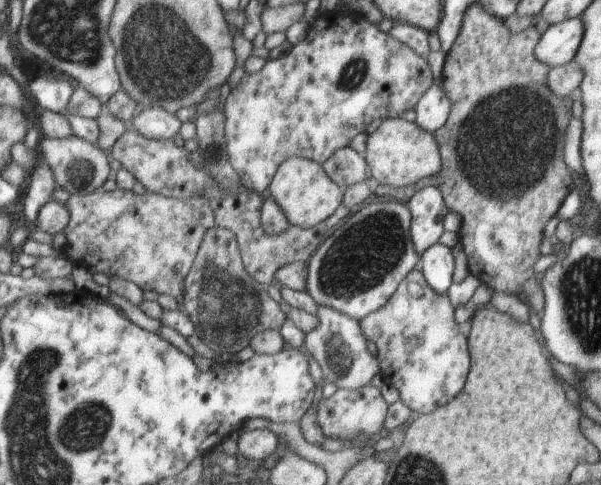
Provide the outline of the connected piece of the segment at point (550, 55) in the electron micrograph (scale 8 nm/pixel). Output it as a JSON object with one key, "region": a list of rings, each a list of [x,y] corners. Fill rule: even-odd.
{"region":[[[581,17],[566,19],[551,25],[540,36],[535,57],[549,67],[559,67],[574,60],[584,38]]]}

